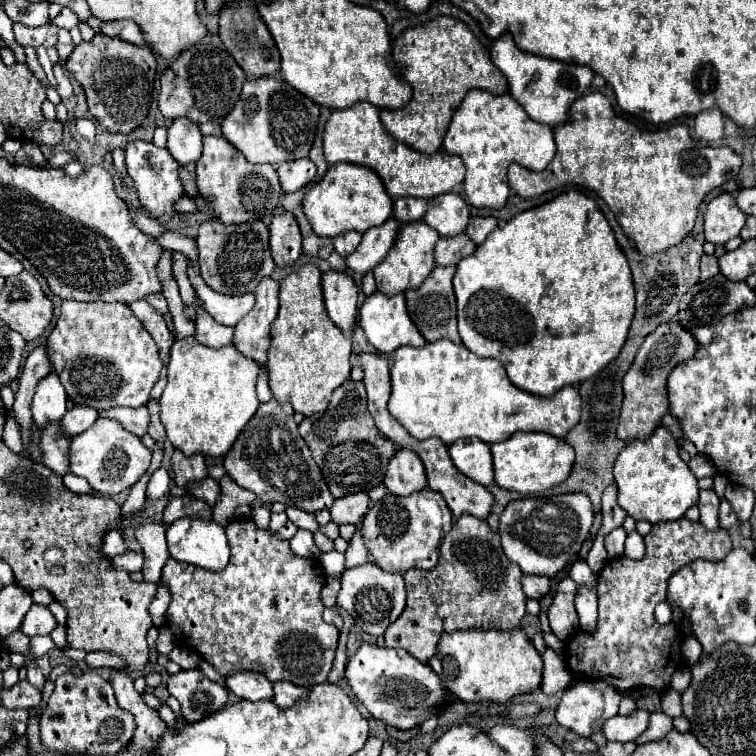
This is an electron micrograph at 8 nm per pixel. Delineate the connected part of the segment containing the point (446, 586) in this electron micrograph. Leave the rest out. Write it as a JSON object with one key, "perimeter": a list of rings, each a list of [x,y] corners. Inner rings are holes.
{"perimeter":[[[461,516],[449,536],[443,538],[439,564],[429,570],[407,570],[405,590],[407,606],[399,620],[385,632],[385,646],[403,648],[421,662],[427,662],[435,654],[439,634],[443,630],[463,628],[517,628],[527,614],[527,596],[521,588],[521,568],[513,564],[501,552],[499,534],[493,532],[487,522],[473,516]]]}

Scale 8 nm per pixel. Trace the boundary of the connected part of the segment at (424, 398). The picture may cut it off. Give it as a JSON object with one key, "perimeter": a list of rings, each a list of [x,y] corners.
{"perimeter":[[[441,338],[423,348],[401,346],[393,352],[391,398],[387,410],[417,440],[437,436],[445,444],[453,444],[459,438],[475,436],[487,444],[495,444],[507,440],[515,432],[545,432],[557,438],[565,438],[565,434],[581,418],[581,396],[575,386],[565,386],[557,390],[551,398],[539,398],[523,392],[509,382],[501,362],[491,358],[477,358],[465,346],[457,346],[451,340]]]}

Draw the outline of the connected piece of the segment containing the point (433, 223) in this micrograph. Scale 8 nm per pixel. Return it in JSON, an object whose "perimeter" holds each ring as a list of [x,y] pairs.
{"perimeter":[[[441,194],[435,198],[429,198],[429,208],[425,214],[425,222],[439,232],[441,238],[457,236],[465,232],[469,222],[469,208],[465,200],[459,194]]]}

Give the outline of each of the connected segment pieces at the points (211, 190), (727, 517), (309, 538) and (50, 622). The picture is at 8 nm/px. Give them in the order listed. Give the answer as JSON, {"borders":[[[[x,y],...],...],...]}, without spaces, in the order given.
{"borders":[[[[223,136],[203,138],[203,156],[197,162],[197,186],[223,224],[255,222],[271,216],[281,194],[275,166],[249,164],[245,156],[241,156],[241,152],[237,152],[237,148],[233,148],[233,144],[229,144]]],[[[721,498],[719,520],[721,520],[721,528],[731,528],[737,522],[737,514],[735,514],[735,510],[731,508],[731,504],[725,498]]],[[[299,530],[291,540],[289,540],[289,546],[291,546],[291,552],[297,554],[297,556],[303,556],[303,558],[319,558],[321,550],[315,546],[313,542],[313,534],[307,532],[307,530]]],[[[33,604],[31,610],[25,614],[23,618],[23,624],[21,624],[21,632],[27,634],[29,638],[37,636],[37,634],[49,634],[53,628],[55,628],[55,618],[53,614],[49,612],[47,606],[39,606],[39,604]]]]}

